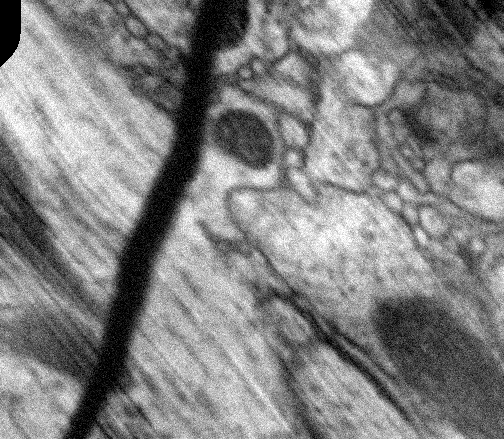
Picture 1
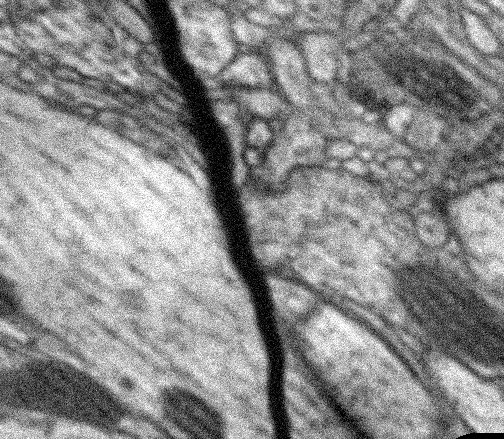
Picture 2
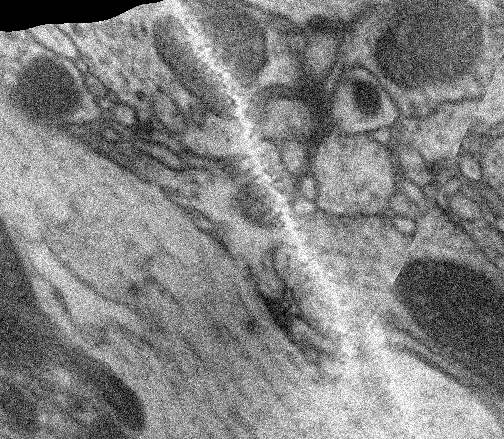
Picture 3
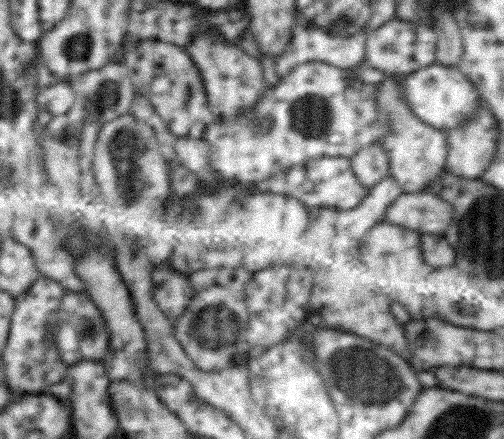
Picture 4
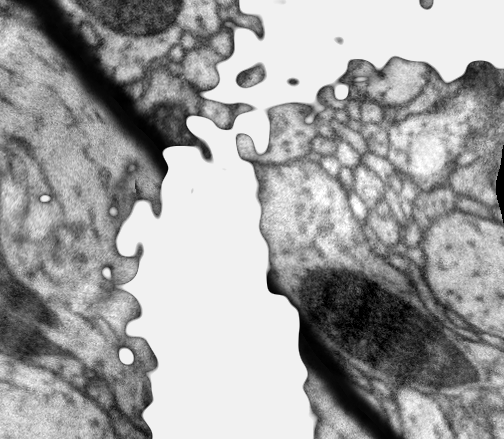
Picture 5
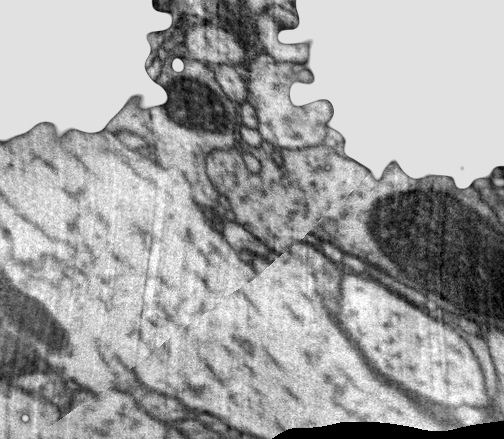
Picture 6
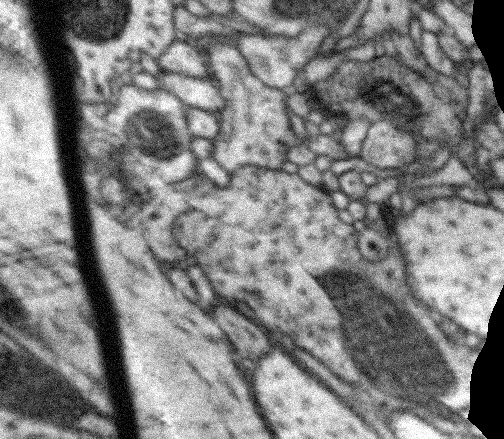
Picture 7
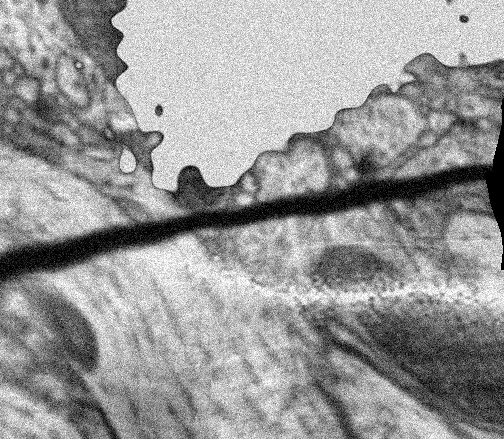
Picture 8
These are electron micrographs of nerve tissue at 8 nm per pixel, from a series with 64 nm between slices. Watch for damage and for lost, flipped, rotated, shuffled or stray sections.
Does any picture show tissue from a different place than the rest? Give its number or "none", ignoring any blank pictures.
4

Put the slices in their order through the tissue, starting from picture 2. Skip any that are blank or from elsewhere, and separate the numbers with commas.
2, 7, 1, 5, 6, 3, 8

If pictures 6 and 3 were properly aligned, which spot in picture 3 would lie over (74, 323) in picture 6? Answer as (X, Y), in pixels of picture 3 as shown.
(141, 392)

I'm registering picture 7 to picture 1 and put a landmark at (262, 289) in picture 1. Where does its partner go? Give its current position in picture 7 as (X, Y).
(206, 302)

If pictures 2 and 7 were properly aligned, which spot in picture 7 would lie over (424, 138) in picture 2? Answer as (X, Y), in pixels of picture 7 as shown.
(377, 153)

